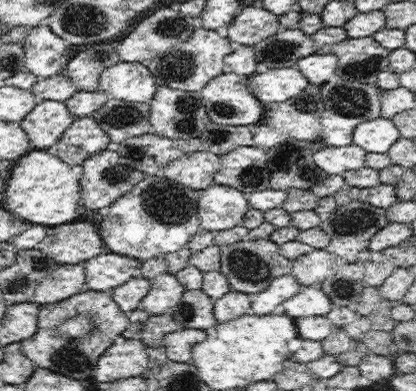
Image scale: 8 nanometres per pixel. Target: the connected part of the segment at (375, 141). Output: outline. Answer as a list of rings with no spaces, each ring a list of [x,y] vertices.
[[[380,116],[372,121],[362,121],[353,131],[353,142],[367,153],[387,153],[398,141],[399,131],[393,119]]]

